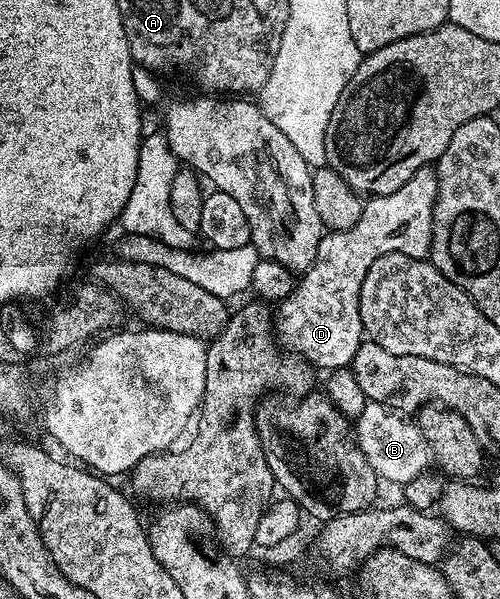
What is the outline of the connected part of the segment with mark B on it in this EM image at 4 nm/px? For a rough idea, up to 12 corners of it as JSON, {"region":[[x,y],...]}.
{"region":[[365,401],[354,418],[377,479],[404,487],[429,469],[415,421]]}

